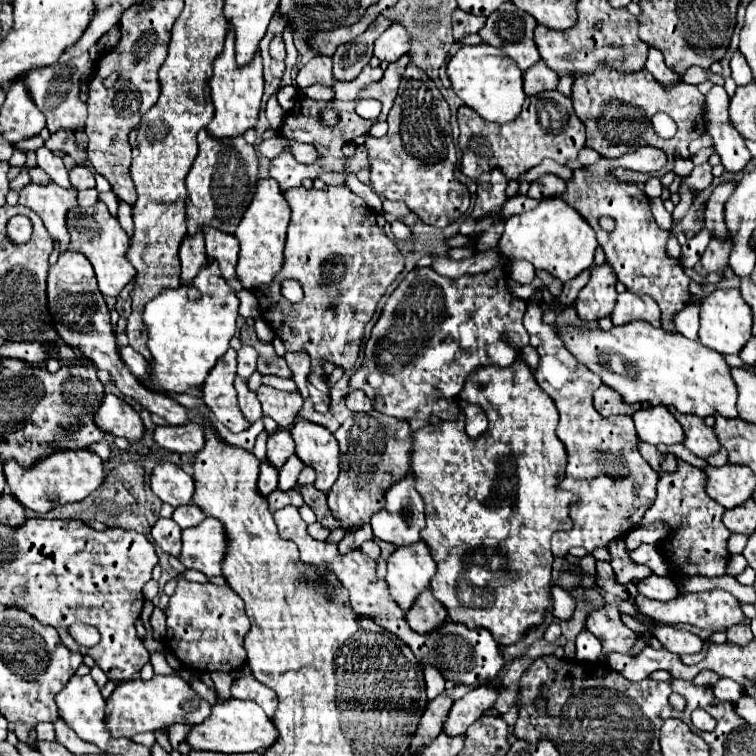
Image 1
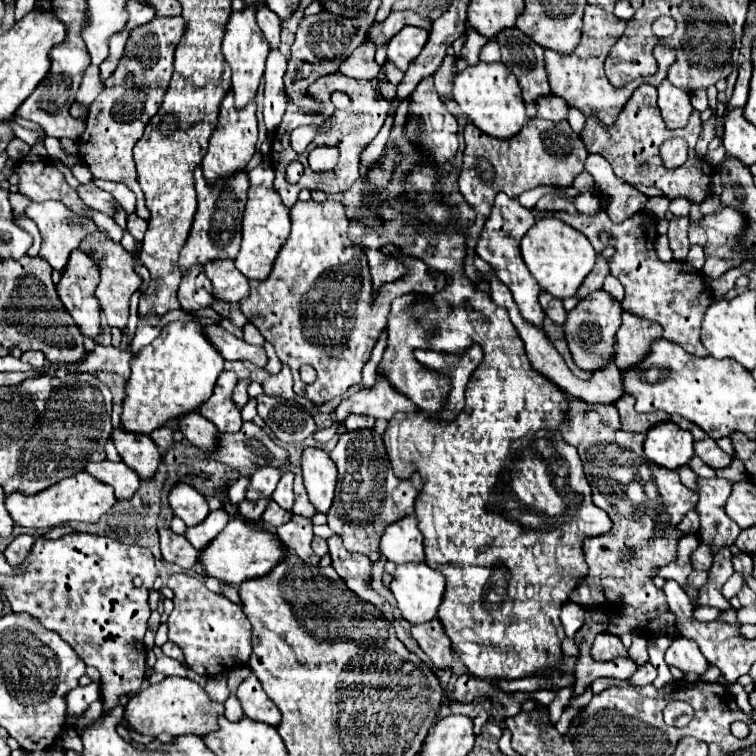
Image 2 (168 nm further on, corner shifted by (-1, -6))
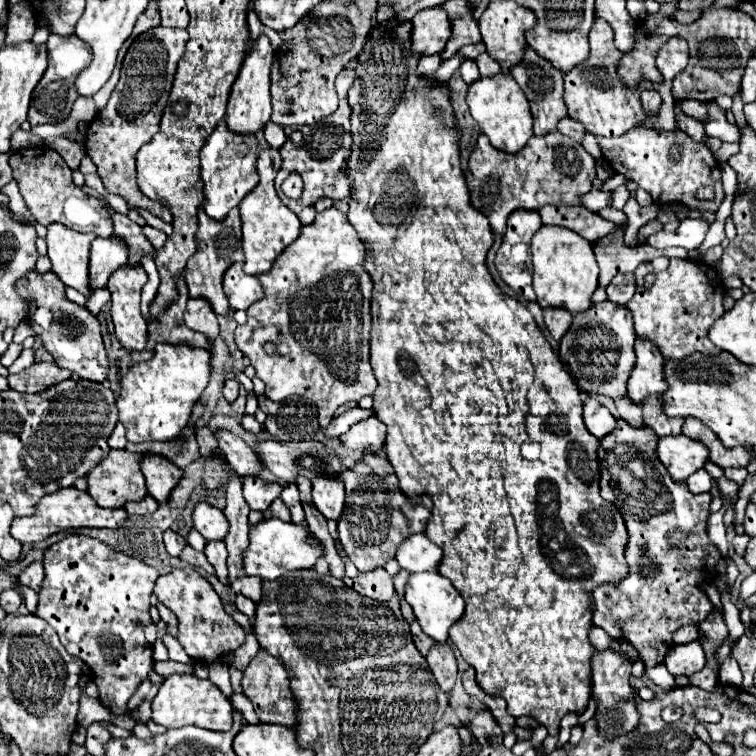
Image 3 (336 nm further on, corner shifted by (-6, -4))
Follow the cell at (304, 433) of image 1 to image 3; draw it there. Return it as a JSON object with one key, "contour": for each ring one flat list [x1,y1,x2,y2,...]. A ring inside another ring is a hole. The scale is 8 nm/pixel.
{"contour":[[339,476,331,478,315,478,313,480,313,504,317,510,331,520,337,520,341,516,341,510,345,506,345,488,343,480]]}

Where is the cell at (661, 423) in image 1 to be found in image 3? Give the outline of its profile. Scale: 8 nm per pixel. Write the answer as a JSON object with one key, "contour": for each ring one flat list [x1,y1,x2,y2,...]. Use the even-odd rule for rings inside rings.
{"contour":[[685,434,663,436,657,442,657,456,675,482,687,480,695,470,707,462,707,448,699,440,691,440]]}

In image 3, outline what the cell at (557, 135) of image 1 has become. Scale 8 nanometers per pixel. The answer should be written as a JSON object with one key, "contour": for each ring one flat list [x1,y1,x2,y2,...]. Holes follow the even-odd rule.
{"contour":[[557,130,545,136,531,136,527,146,515,154,499,152,485,134,479,134,467,170,471,204,487,216,493,232,503,234,505,220,515,208,539,210,545,204,579,204,579,196,591,190,595,160,579,142]]}

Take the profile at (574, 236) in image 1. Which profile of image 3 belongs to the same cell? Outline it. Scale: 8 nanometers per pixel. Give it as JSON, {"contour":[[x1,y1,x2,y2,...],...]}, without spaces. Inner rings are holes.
{"contour":[[543,224,531,240,531,256,533,256,533,288,541,308,561,306,577,314,591,306,591,294,597,288,599,266,595,262,593,246,587,244,583,236,563,226,559,228]]}

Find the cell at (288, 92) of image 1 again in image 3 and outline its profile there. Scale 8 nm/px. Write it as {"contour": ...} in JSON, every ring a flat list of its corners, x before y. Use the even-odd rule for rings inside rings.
{"contour":[[269,120,269,124,265,126,265,140,269,142,271,148,281,148,283,142,287,140,287,136,285,136,285,132,283,132,283,128,279,124]]}

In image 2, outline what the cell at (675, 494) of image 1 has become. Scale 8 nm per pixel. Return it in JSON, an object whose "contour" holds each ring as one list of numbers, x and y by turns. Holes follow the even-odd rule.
{"contour":[[698,478,698,514,702,520,700,542,712,546,714,554,722,546,732,546,740,534,738,524,726,516,724,504,732,490,732,480,724,478]]}

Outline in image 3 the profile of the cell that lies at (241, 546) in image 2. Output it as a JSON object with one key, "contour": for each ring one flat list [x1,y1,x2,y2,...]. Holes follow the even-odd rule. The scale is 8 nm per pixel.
{"contour":[[269,518,261,520,259,524,253,524,249,528,249,546,243,552,243,568,249,576,259,576,263,580,277,580,287,570,299,570,299,568,313,568,317,558,323,556,321,544,307,544,305,536,309,530,299,524,285,524,281,520]]}

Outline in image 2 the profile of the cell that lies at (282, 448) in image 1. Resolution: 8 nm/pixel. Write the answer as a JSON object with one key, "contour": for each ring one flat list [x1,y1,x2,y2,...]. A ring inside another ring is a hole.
{"contour":[[262,466,250,474,250,484,246,488,246,500,260,500,270,498,276,484,280,480,280,472,272,466]]}

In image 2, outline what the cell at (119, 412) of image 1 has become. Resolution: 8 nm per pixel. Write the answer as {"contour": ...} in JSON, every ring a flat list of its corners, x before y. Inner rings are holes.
{"contour":[[116,428,112,432,114,446,118,454,122,456,122,462,136,470,140,480,150,480,160,462,162,462,162,452,160,448,150,440,150,436,144,434,130,434,124,428]]}

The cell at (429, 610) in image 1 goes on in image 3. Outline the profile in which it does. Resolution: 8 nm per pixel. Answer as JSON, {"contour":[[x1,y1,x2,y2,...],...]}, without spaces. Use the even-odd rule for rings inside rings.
{"contour":[[437,642,435,646,431,646,431,650,427,654,427,664,429,664,437,684,445,692,453,690,453,684,457,678,457,660,447,642]]}

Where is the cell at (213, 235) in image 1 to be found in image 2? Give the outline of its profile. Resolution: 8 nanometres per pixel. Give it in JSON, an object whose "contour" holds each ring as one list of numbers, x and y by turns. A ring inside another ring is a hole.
{"contour":[[218,260,208,262,204,266,206,276,210,278,214,290,214,298,220,302,240,302,242,298,250,296,250,284,248,278,242,276,232,260]]}

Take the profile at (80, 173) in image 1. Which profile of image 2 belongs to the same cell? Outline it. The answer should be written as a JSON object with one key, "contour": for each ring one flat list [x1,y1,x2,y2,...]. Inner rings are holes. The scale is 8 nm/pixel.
{"contour":[[80,184,78,186,78,196,94,210,100,210,108,216,114,216,116,214,116,200,112,198,112,194,96,188,94,184]]}

